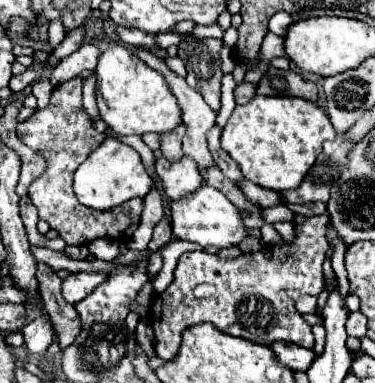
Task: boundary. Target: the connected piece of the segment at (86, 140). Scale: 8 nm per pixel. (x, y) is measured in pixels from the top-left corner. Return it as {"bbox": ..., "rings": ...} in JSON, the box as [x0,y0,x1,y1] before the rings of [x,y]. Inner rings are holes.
{"bbox":[17,78,143,244],"rings":[[[73,78],[65,84],[55,86],[51,94],[51,104],[41,112],[33,114],[27,122],[17,126],[17,134],[23,144],[43,154],[47,162],[47,170],[29,186],[29,198],[39,210],[39,218],[45,220],[67,244],[89,244],[95,238],[113,238],[119,242],[131,240],[133,232],[141,222],[143,198],[133,198],[123,206],[115,206],[115,210],[91,210],[77,202],[73,192],[73,174],[81,166],[83,158],[87,158],[97,144],[105,140],[105,134],[93,128],[93,122],[81,110],[81,88],[83,78]]]}

